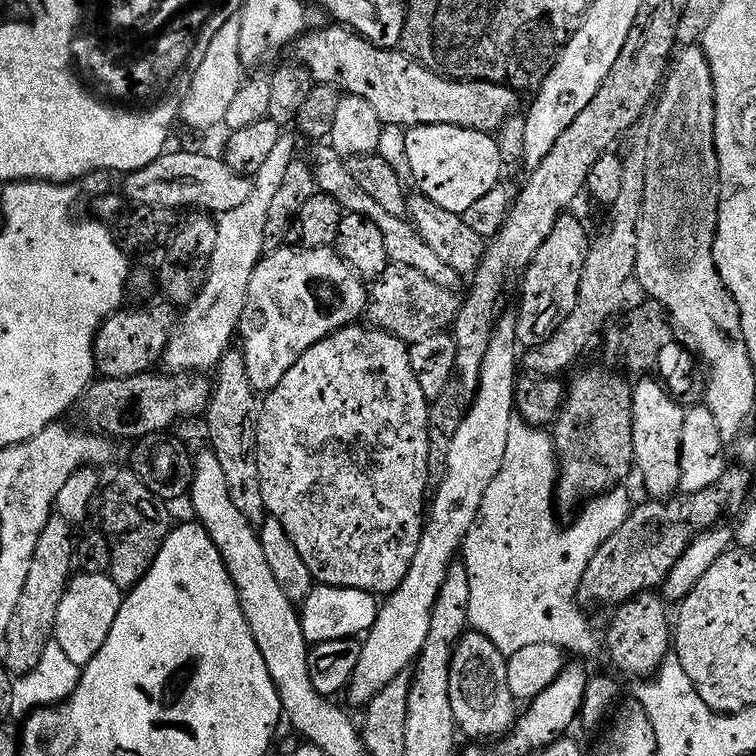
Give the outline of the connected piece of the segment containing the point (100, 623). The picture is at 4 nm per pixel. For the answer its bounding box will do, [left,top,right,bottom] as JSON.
[54,574,125,664]

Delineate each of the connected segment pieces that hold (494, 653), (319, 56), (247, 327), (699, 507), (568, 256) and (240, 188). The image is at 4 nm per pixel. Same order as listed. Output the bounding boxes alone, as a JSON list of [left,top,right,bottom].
[[450,630,518,742],[295,26,517,134],[239,246,369,394],[579,467,748,606],[516,214,590,349],[123,151,253,214]]

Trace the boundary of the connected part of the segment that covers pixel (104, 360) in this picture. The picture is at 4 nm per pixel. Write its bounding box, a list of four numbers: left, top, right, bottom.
[96,302,178,380]

